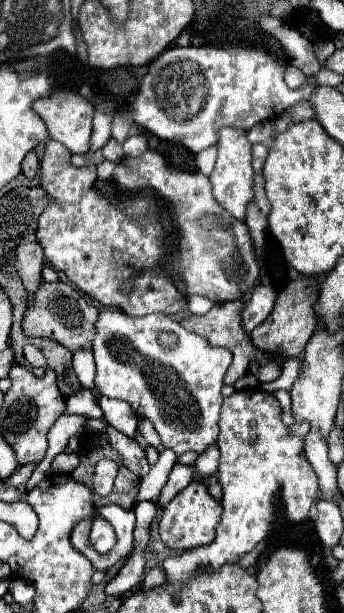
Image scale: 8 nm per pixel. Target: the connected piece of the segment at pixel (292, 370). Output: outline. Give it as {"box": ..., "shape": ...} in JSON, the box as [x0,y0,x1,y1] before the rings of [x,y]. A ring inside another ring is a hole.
{"box":[261,360,303,392],"shape":[[[287,360],[283,364],[283,372],[277,380],[273,380],[271,384],[261,384],[261,388],[275,392],[275,390],[291,390],[291,386],[295,384],[295,380],[303,374],[303,362],[301,360]]]}

